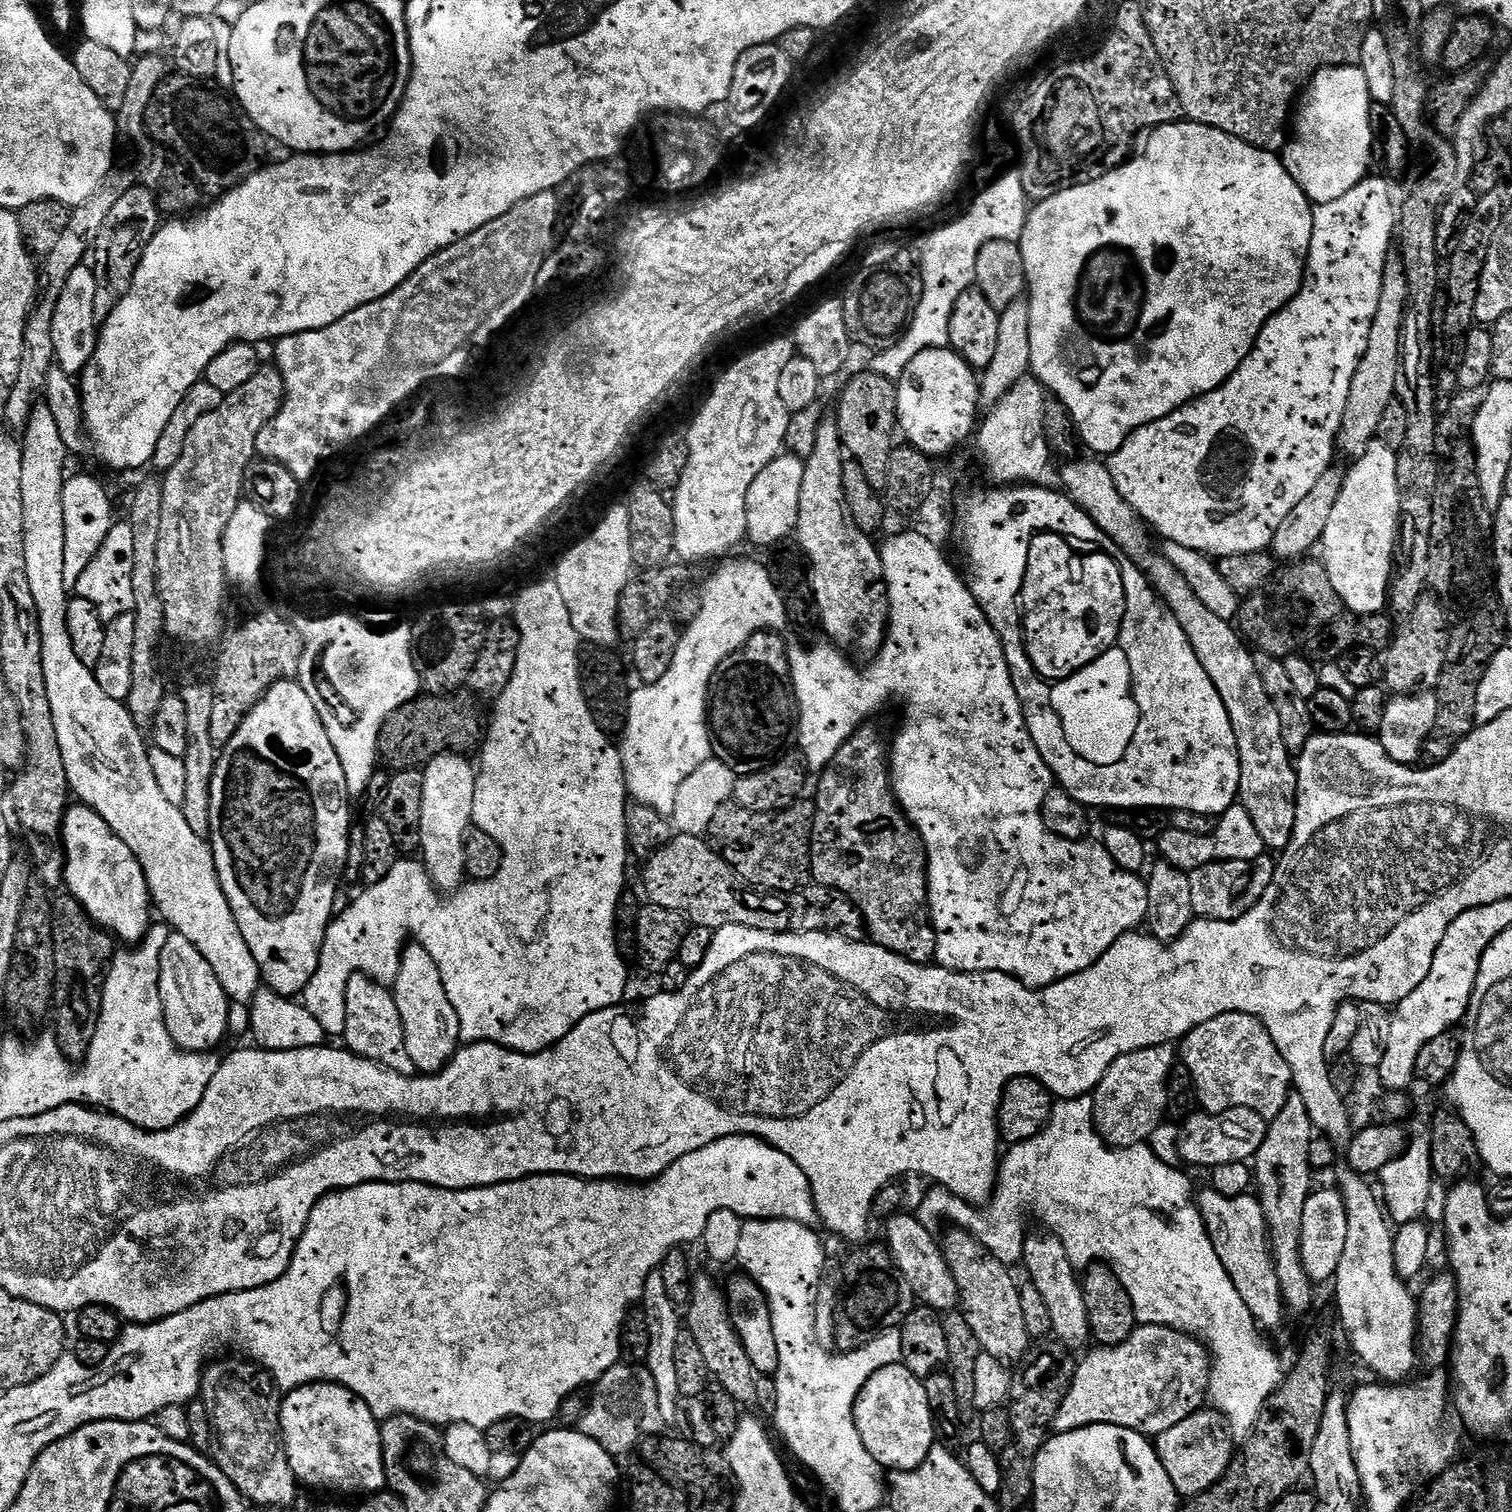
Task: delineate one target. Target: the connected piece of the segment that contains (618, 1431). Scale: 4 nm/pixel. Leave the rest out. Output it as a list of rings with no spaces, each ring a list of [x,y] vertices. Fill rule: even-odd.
[[[618,1363],[596,1381],[591,1392],[588,1408],[577,1422],[576,1429],[593,1438],[614,1457],[631,1453],[645,1437],[661,1435],[667,1429],[668,1421],[662,1416],[658,1399],[658,1386],[646,1366]]]

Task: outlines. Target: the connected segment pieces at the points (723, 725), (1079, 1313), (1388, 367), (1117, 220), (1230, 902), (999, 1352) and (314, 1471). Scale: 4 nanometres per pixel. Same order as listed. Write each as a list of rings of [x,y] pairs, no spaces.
[[[739,648],[734,654],[730,654],[730,658],[726,658],[726,662],[722,662],[722,666],[718,666],[718,670],[708,687],[708,730],[712,734],[712,755],[715,759],[726,762],[726,766],[730,766],[730,770],[734,770],[737,777],[749,776],[758,770],[768,768],[775,760],[780,760],[787,752],[793,751],[798,740],[798,725],[800,722],[800,707],[796,701],[796,696],[790,696],[790,694],[796,694],[792,682],[786,682],[786,678],[782,678],[782,674],[771,663],[764,668],[764,673],[760,673],[756,669],[756,659],[759,658],[760,652],[756,648],[751,648]]]
[[[1051,1234],[1043,1235],[1029,1235],[1024,1241],[1022,1264],[1023,1267],[1028,1267],[1027,1279],[1034,1286],[1038,1286],[1042,1298],[1046,1298],[1055,1339],[1069,1350],[1084,1347],[1087,1349],[1092,1340],[1092,1331],[1086,1314],[1084,1285],[1078,1272],[1076,1276],[1077,1265],[1070,1262],[1066,1246],[1059,1237]]]
[[[1399,251],[1389,252],[1386,258],[1386,266],[1382,274],[1382,298],[1378,298],[1378,314],[1374,314],[1374,322],[1370,326],[1370,338],[1366,342],[1366,354],[1362,354],[1362,362],[1358,362],[1358,370],[1354,370],[1354,382],[1350,382],[1350,398],[1346,402],[1346,414],[1342,414],[1342,426],[1336,435],[1336,446],[1341,453],[1349,456],[1349,461],[1355,462],[1366,454],[1366,450],[1376,439],[1378,421],[1382,419],[1382,413],[1386,406],[1396,399],[1396,383],[1400,377],[1400,339],[1402,338],[1402,326],[1406,318],[1406,306],[1410,286],[1406,286],[1406,274],[1404,273],[1404,259]]]
[[[1177,122],[1177,123],[1174,123],[1174,124],[1162,124],[1162,125],[1159,125],[1159,126],[1157,126],[1157,127],[1155,127],[1155,128],[1153,128],[1153,129],[1151,129],[1151,132],[1150,132],[1150,136],[1152,136],[1152,139],[1150,139],[1150,140],[1149,140],[1149,142],[1148,142],[1148,145],[1146,145],[1146,146],[1145,146],[1145,148],[1144,148],[1144,153],[1142,153],[1142,154],[1141,154],[1141,156],[1136,156],[1136,155],[1133,155],[1133,156],[1132,156],[1132,157],[1131,157],[1131,159],[1129,159],[1129,160],[1128,160],[1128,161],[1127,161],[1127,162],[1125,162],[1125,163],[1123,163],[1123,164],[1121,164],[1121,165],[1120,165],[1120,167],[1119,167],[1119,168],[1115,168],[1115,170],[1113,170],[1113,171],[1112,171],[1112,172],[1108,172],[1108,173],[1106,173],[1106,175],[1104,175],[1104,176],[1103,176],[1103,177],[1102,177],[1102,178],[1098,178],[1098,179],[1097,179],[1097,180],[1095,180],[1095,181],[1094,181],[1094,182],[1086,182],[1086,183],[1085,183],[1085,184],[1083,184],[1083,185],[1082,185],[1082,186],[1074,186],[1074,187],[1073,187],[1073,188],[1071,188],[1071,189],[1070,189],[1070,190],[1062,190],[1062,191],[1061,191],[1061,192],[1059,192],[1059,193],[1058,193],[1058,194],[1054,194],[1054,195],[1053,195],[1053,196],[1046,196],[1046,197],[1043,197],[1043,199],[1041,199],[1041,200],[1040,200],[1040,201],[1039,201],[1039,203],[1037,203],[1037,204],[1040,204],[1040,205],[1038,205],[1038,206],[1037,206],[1037,208],[1036,208],[1036,205],[1035,205],[1035,207],[1033,207],[1033,208],[1032,208],[1032,209],[1031,209],[1031,211],[1029,211],[1029,214],[1028,214],[1028,217],[1027,217],[1027,218],[1026,218],[1026,226],[1025,226],[1025,227],[1024,227],[1024,229],[1023,229],[1023,230],[1022,230],[1022,234],[1021,234],[1021,235],[1020,235],[1020,239],[1019,239],[1019,241],[1018,241],[1018,243],[1019,243],[1019,245],[1020,245],[1020,249],[1021,249],[1021,250],[1022,250],[1022,262],[1023,262],[1023,263],[1024,263],[1024,279],[1025,279],[1025,281],[1026,281],[1026,299],[1027,299],[1027,301],[1028,301],[1028,305],[1029,305],[1029,306],[1030,306],[1030,362],[1031,362],[1031,363],[1032,363],[1032,367],[1031,367],[1031,369],[1030,369],[1030,372],[1031,372],[1031,375],[1033,375],[1033,376],[1035,376],[1035,377],[1036,377],[1036,379],[1037,379],[1037,380],[1039,380],[1039,381],[1040,381],[1040,383],[1041,383],[1041,384],[1043,384],[1043,385],[1044,385],[1044,387],[1045,387],[1045,389],[1047,389],[1047,391],[1048,391],[1048,392],[1049,392],[1049,393],[1051,393],[1051,395],[1052,395],[1052,396],[1053,396],[1053,397],[1055,397],[1055,399],[1057,399],[1057,400],[1061,400],[1061,402],[1063,402],[1063,403],[1064,403],[1064,405],[1065,405],[1065,406],[1066,406],[1066,410],[1067,410],[1067,411],[1068,411],[1068,412],[1069,412],[1069,414],[1070,414],[1070,415],[1071,415],[1071,416],[1072,416],[1072,420],[1073,420],[1073,421],[1074,421],[1074,422],[1075,422],[1075,424],[1076,424],[1076,431],[1077,431],[1077,433],[1078,433],[1078,435],[1079,435],[1079,437],[1080,437],[1080,439],[1081,439],[1081,441],[1082,441],[1082,444],[1083,444],[1083,447],[1084,447],[1084,448],[1085,448],[1085,449],[1087,449],[1087,448],[1089,448],[1089,450],[1090,450],[1090,451],[1092,451],[1092,452],[1089,452],[1089,453],[1092,453],[1092,454],[1095,454],[1095,455],[1096,455],[1096,456],[1097,456],[1097,457],[1100,457],[1100,458],[1108,458],[1108,457],[1111,457],[1111,455],[1112,455],[1112,453],[1113,453],[1113,452],[1116,452],[1116,451],[1118,451],[1118,450],[1119,450],[1119,448],[1120,448],[1120,447],[1122,447],[1122,446],[1123,446],[1123,445],[1124,445],[1124,443],[1125,443],[1125,442],[1126,442],[1126,438],[1130,438],[1130,434],[1134,434],[1134,433],[1135,433],[1135,432],[1137,432],[1137,430],[1139,430],[1139,428],[1141,428],[1141,427],[1142,427],[1142,426],[1146,426],[1146,425],[1147,425],[1147,424],[1153,424],[1153,423],[1154,423],[1154,422],[1158,422],[1158,421],[1159,421],[1159,420],[1161,420],[1161,419],[1162,419],[1162,418],[1166,418],[1166,417],[1167,417],[1167,416],[1169,416],[1169,415],[1170,415],[1170,414],[1174,414],[1174,413],[1175,413],[1175,412],[1177,412],[1177,411],[1178,411],[1178,409],[1180,409],[1180,408],[1181,408],[1181,407],[1182,407],[1182,406],[1186,406],[1186,405],[1187,405],[1187,404],[1190,404],[1190,403],[1192,403],[1192,401],[1194,401],[1194,400],[1196,400],[1196,399],[1198,399],[1198,397],[1200,397],[1200,396],[1205,396],[1205,394],[1206,394],[1206,393],[1208,393],[1208,392],[1212,392],[1212,391],[1214,391],[1214,389],[1216,389],[1216,388],[1217,388],[1217,387],[1218,387],[1218,386],[1222,386],[1222,385],[1223,385],[1223,384],[1225,384],[1225,383],[1226,383],[1226,381],[1228,381],[1228,380],[1229,380],[1229,379],[1230,379],[1230,378],[1231,378],[1231,377],[1232,377],[1232,375],[1233,375],[1233,374],[1234,374],[1234,370],[1238,370],[1238,366],[1242,366],[1242,362],[1243,362],[1243,361],[1244,361],[1244,359],[1246,359],[1246,358],[1247,358],[1247,357],[1248,357],[1248,355],[1249,355],[1249,354],[1250,354],[1250,350],[1251,350],[1251,349],[1252,349],[1252,347],[1254,347],[1254,346],[1255,346],[1255,345],[1256,345],[1256,339],[1257,339],[1257,338],[1258,338],[1258,334],[1262,334],[1262,330],[1263,330],[1263,329],[1264,329],[1264,327],[1265,327],[1265,326],[1266,326],[1266,322],[1267,322],[1267,321],[1268,321],[1268,320],[1269,320],[1269,319],[1270,319],[1270,318],[1271,318],[1271,316],[1273,316],[1273,315],[1274,315],[1274,314],[1278,314],[1278,313],[1279,313],[1279,312],[1281,312],[1281,310],[1283,310],[1283,309],[1284,309],[1284,308],[1285,308],[1285,306],[1287,306],[1287,305],[1288,305],[1288,303],[1289,303],[1289,302],[1291,302],[1291,300],[1292,300],[1292,299],[1293,299],[1293,298],[1295,298],[1295,296],[1296,296],[1296,295],[1297,295],[1297,294],[1299,294],[1299,292],[1300,292],[1300,288],[1301,288],[1301,287],[1302,287],[1302,286],[1303,286],[1303,285],[1304,285],[1304,270],[1305,270],[1305,268],[1307,268],[1307,267],[1308,267],[1308,251],[1309,251],[1309,250],[1310,250],[1310,242],[1311,242],[1311,241],[1312,241],[1312,210],[1313,210],[1313,207],[1314,207],[1314,205],[1313,205],[1313,203],[1312,203],[1312,201],[1311,201],[1311,200],[1309,200],[1309,199],[1308,199],[1308,196],[1307,196],[1307,195],[1306,195],[1306,193],[1304,193],[1304,192],[1303,192],[1303,190],[1302,190],[1302,189],[1300,189],[1300,184],[1299,184],[1299,183],[1298,183],[1298,182],[1297,182],[1297,181],[1296,181],[1296,180],[1295,180],[1295,179],[1294,179],[1294,178],[1293,178],[1293,176],[1291,176],[1291,174],[1289,174],[1289,172],[1288,172],[1288,167],[1286,167],[1286,165],[1285,165],[1285,164],[1284,164],[1284,162],[1283,162],[1283,159],[1281,159],[1281,157],[1280,157],[1280,156],[1279,156],[1279,155],[1277,155],[1277,153],[1276,153],[1276,156],[1275,156],[1275,154],[1274,154],[1274,153],[1272,153],[1272,152],[1267,152],[1267,151],[1268,151],[1268,150],[1269,150],[1269,149],[1268,149],[1268,148],[1267,148],[1267,147],[1264,147],[1264,146],[1257,146],[1257,145],[1254,145],[1254,144],[1247,144],[1247,142],[1246,142],[1246,141],[1244,141],[1244,140],[1239,140],[1239,139],[1238,139],[1238,138],[1234,138],[1234,137],[1233,137],[1233,136],[1231,136],[1231,135],[1230,135],[1230,134],[1226,134],[1226,133],[1225,133],[1225,132],[1223,132],[1223,131],[1222,131],[1222,130],[1218,130],[1218,129],[1217,129],[1217,128],[1211,128],[1211,127],[1210,127],[1210,126],[1206,126],[1206,125],[1205,125],[1205,124],[1193,124],[1193,123],[1191,123],[1191,122]]]
[[[1265,854],[1251,861],[1219,860],[1188,873],[1190,894],[1194,901],[1193,913],[1197,917],[1214,921],[1236,921],[1244,916],[1257,904],[1273,881],[1276,863],[1270,856]]]
[[[953,1227],[951,1231],[942,1240],[942,1251],[958,1282],[960,1304],[966,1322],[974,1330],[983,1352],[998,1358],[998,1362],[1003,1364],[1019,1365],[1030,1351],[1030,1337],[1022,1314],[1020,1284],[1012,1277],[1013,1269],[1001,1262],[977,1236],[965,1232],[963,1228]]]
[[[307,1384],[287,1393],[280,1402],[280,1432],[284,1436],[284,1449],[286,1458],[290,1462],[290,1470],[296,1475],[301,1485],[309,1484],[312,1488],[333,1488],[336,1492],[364,1492],[360,1494],[375,1494],[385,1487],[384,1479],[384,1451],[382,1450],[382,1438],[380,1437],[381,1421],[366,1406],[366,1402],[360,1396],[356,1396],[350,1389],[341,1384]]]

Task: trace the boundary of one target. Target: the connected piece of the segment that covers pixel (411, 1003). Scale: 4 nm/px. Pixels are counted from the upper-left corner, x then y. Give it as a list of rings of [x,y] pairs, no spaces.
[[[412,942],[405,947],[394,995],[398,1014],[402,1018],[402,1030],[406,1034],[406,1051],[410,1053],[417,1073],[442,1071],[457,1048],[461,1047],[460,1019],[446,994],[446,986],[434,958],[430,958],[421,944]]]

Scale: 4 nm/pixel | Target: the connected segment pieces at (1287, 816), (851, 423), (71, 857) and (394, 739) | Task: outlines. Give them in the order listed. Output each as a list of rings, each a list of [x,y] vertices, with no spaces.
[[[1100,458],[1080,459],[1069,459],[1065,463],[1068,465],[1061,470],[1063,491],[1122,549],[1126,558],[1140,568],[1157,596],[1168,605],[1174,618],[1178,618],[1178,626],[1186,630],[1186,638],[1190,638],[1190,646],[1194,646],[1202,670],[1210,674],[1210,682],[1214,682],[1214,690],[1218,690],[1222,706],[1226,706],[1226,714],[1230,714],[1234,726],[1240,755],[1239,803],[1254,818],[1254,826],[1258,826],[1258,834],[1262,834],[1265,849],[1282,850],[1294,834],[1298,768],[1293,753],[1289,752],[1286,742],[1282,742],[1282,722],[1256,669],[1253,649],[1248,649],[1240,641],[1229,621],[1218,618],[1214,610],[1203,605],[1194,590],[1190,590],[1182,573],[1158,551],[1149,525],[1140,519],[1130,502],[1118,494],[1118,486],[1114,486],[1107,463]]]
[[[865,370],[845,386],[840,396],[840,409],[834,413],[834,419],[840,425],[840,440],[844,444],[845,453],[862,465],[866,470],[866,479],[878,493],[886,489],[890,454],[897,439],[895,436],[898,436],[897,410],[896,384],[877,372]]]
[[[79,802],[73,803],[64,816],[62,843],[64,845],[63,883],[68,884],[67,891],[87,910],[88,917],[104,931],[112,933],[117,941],[143,940],[154,920],[154,905],[151,895],[140,896],[142,873],[140,863],[137,862],[130,846],[126,846],[126,842],[122,842],[122,838],[118,838],[118,834],[114,834],[110,826],[106,826],[106,822],[94,809],[87,808]]]
[[[417,695],[406,702],[394,714],[382,721],[378,735],[378,756],[393,773],[405,772],[408,768],[428,765],[434,758],[449,754],[472,754],[481,747],[486,736],[485,721],[480,721],[477,701],[471,695],[451,696]]]

